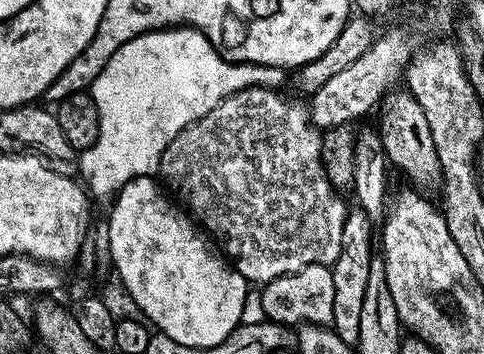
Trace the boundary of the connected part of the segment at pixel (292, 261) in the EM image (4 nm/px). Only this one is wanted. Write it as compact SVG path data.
M246 88L240 92L234 92L213 110L209 110L209 114L205 114L205 118L193 122L185 130L181 130L181 134L177 134L177 138L173 138L173 142L169 142L159 163L159 172L164 180L162 183L172 193L175 191L181 199L187 200L186 211L200 225L204 224L202 227L214 237L218 247L225 253L226 259L247 281L255 283L256 280L256 285L259 286L266 284L269 280L275 280L279 276L288 276L291 272L299 272L311 264L334 265L335 259L339 257L343 249L343 227L349 211L348 205L345 206L338 200L340 197L331 187L329 178L326 177L326 171L322 164L323 132L312 124L312 113L309 111L308 105L304 101L302 104L299 100L290 100L281 93L282 91L273 88Z

